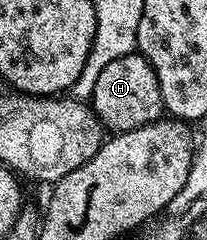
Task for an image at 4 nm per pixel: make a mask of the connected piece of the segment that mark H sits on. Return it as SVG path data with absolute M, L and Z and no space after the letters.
M138 52L122 56L102 68L98 84L94 84L90 105L101 125L118 134L142 128L148 122L157 121L165 113L158 76L152 65Z

